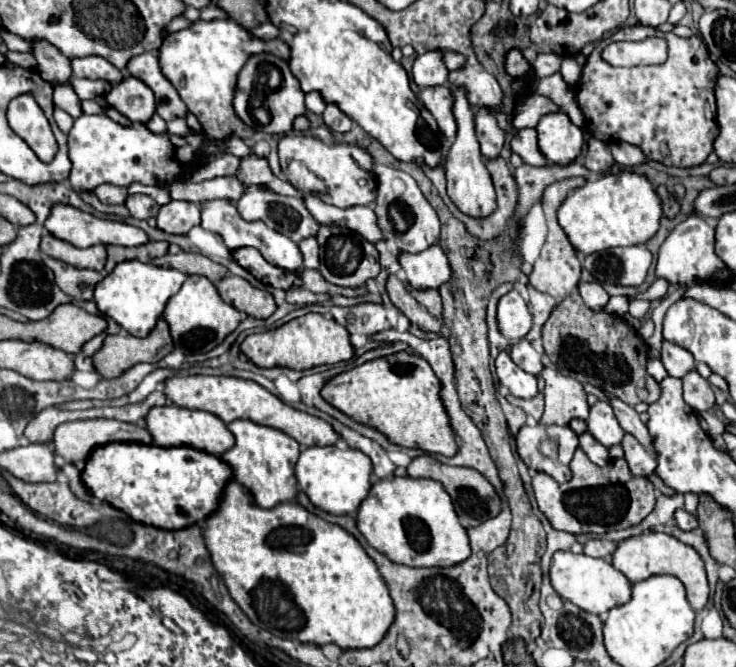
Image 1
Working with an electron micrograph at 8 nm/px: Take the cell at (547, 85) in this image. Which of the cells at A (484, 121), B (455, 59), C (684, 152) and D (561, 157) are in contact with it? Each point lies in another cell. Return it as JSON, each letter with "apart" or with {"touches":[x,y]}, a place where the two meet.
{"A":"apart","B":"apart","C":{"touches":[578,106]},"D":{"touches":[570,119]}}

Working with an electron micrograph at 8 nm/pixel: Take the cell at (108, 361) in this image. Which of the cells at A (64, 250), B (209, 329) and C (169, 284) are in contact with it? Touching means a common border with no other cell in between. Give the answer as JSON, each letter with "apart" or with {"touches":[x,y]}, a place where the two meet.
{"A":"apart","B":{"touches":[169,330]},"C":{"touches":[143,336]}}

